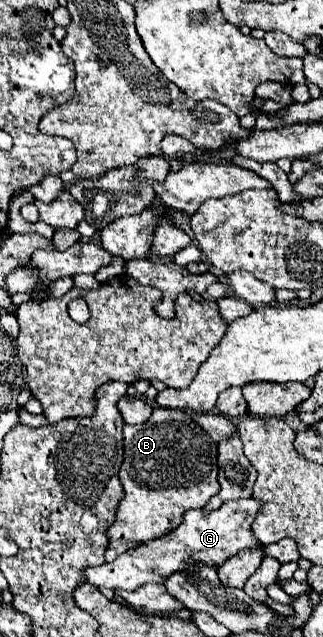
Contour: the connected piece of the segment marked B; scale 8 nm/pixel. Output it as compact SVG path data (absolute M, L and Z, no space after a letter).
M154 408L152 416L144 424L124 426L124 464L120 468L120 482L124 486L124 500L118 506L116 520L108 528L110 540L134 540L148 542L156 536L164 536L180 524L182 514L194 508L204 508L204 504L220 492L218 484L218 462L216 462L216 442L190 418L188 412Z

